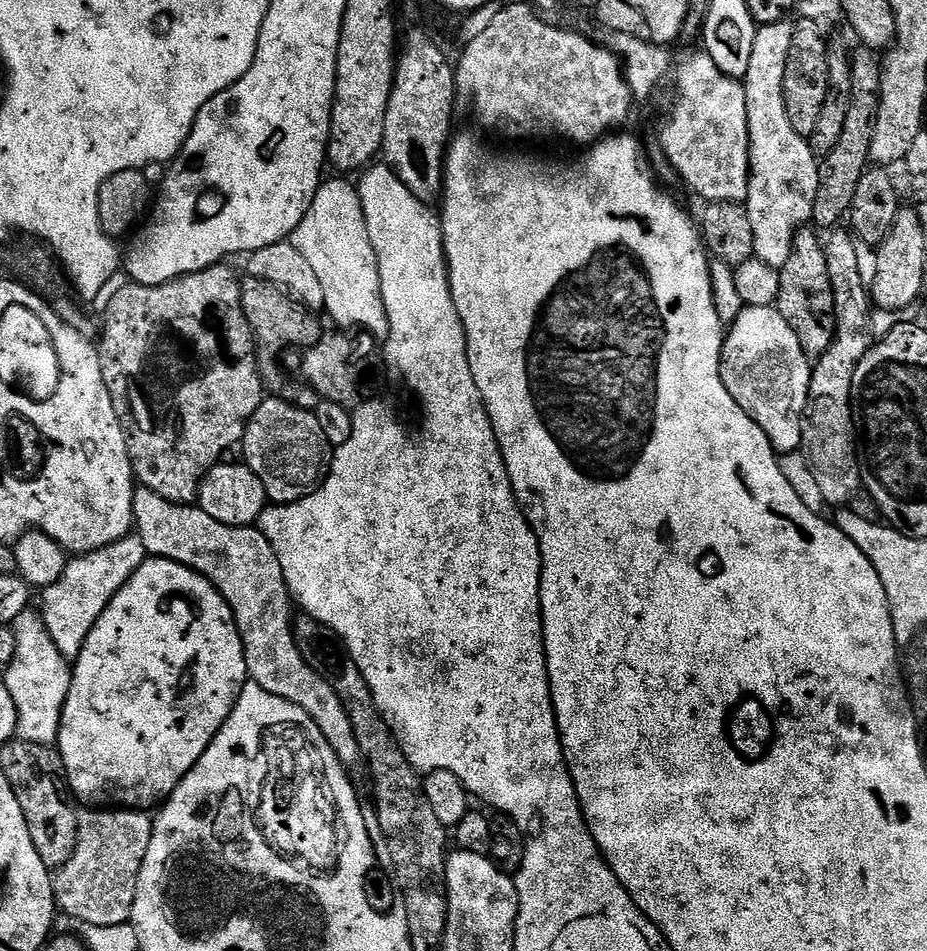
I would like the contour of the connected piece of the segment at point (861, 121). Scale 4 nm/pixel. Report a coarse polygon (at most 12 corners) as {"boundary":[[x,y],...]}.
{"boundary":[[850,59],[850,110],[838,146],[819,161],[811,223],[835,229],[851,213],[870,164],[882,60]]}

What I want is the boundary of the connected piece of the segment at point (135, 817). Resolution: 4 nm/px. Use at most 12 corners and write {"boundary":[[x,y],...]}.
{"boundary":[[84,810],[54,872],[81,925],[131,921],[150,850],[144,810]]}

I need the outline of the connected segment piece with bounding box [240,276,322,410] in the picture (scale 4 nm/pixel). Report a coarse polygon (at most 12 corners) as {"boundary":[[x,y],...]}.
{"boundary":[[240,280],[240,305],[256,341],[265,389],[317,408],[312,388],[288,380],[284,348],[320,343],[315,315],[281,288]]}

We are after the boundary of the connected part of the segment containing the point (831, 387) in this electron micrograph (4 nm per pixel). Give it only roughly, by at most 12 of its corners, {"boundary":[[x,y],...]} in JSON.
{"boundary":[[857,241],[824,244],[836,340],[815,361],[802,451],[825,505],[861,491],[854,370],[872,349]]}

